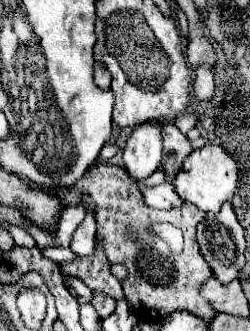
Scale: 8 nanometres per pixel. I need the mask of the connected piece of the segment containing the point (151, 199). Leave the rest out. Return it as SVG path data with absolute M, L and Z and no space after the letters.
M162 183L162 185L156 185L156 187L148 187L142 191L144 193L144 201L148 207L152 209L172 209L172 207L180 207L182 199L176 195L174 191L174 185L172 183Z

